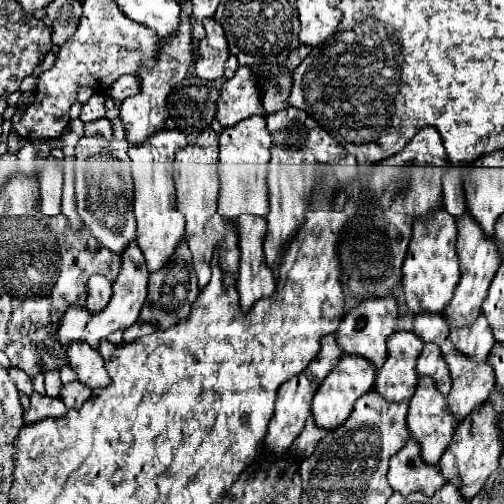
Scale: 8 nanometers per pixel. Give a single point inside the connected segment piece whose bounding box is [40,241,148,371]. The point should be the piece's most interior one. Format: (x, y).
(129, 289)

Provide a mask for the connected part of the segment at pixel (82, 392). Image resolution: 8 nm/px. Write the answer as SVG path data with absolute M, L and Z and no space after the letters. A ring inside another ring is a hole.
M72 381L70 385L64 385L60 391L60 399L64 401L64 405L68 407L80 407L84 401L88 401L92 397L92 389L86 387L80 381Z

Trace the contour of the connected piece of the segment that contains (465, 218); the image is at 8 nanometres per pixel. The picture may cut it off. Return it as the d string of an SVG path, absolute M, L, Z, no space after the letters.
M464 213L462 217L456 219L458 225L458 241L456 241L456 253L460 259L460 273L462 279L454 291L452 301L446 305L444 313L450 319L450 325L454 327L468 327L470 323L474 323L474 319L478 317L482 303L486 299L486 291L502 263L500 251L496 247L496 237L488 237L484 235L484 231L480 229L480 225L476 223L476 219L470 213Z

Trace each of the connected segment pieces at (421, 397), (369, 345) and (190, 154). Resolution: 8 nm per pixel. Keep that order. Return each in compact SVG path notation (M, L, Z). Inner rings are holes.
M420 377L418 381L418 387L416 387L416 393L412 395L410 399L410 409L408 409L408 417L406 417L406 423L408 423L408 431L412 433L412 439L416 439L422 447L422 457L424 461L436 465L440 455L446 451L446 447L450 445L452 441L452 435L458 427L458 421L456 417L450 413L448 409L448 401L446 397L440 393L440 389L436 387L436 381L432 381L432 377Z
M372 297L372 299L362 301L358 307L354 307L352 311L348 311L344 315L340 329L336 331L336 339L338 339L340 347L344 349L344 353L362 355L380 369L380 365L384 365L384 357L386 357L386 339L388 339L388 335L394 333L396 323L398 323L398 301L394 297L388 297L388 299Z
M212 127L204 129L196 145L186 145L178 151L174 161L174 181L176 181L176 199L178 211L186 217L186 241L192 251L194 271L198 275L198 287L202 289L208 283L210 275L210 261L212 255L222 249L220 255L220 269L223 273L237 274L239 268L240 252L238 248L238 233L235 228L230 231L230 223L226 223L216 213L218 203L218 135Z

